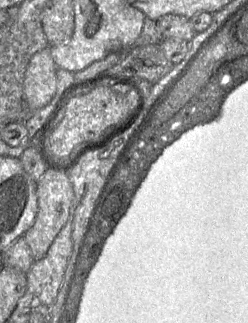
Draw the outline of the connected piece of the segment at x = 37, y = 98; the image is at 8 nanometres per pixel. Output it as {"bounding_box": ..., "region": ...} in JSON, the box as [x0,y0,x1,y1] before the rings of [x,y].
{"bounding_box":[23,47,57,114],"region":[[[49,47],[31,57],[23,81],[26,114],[34,113],[52,100],[57,87],[56,72]]]}

